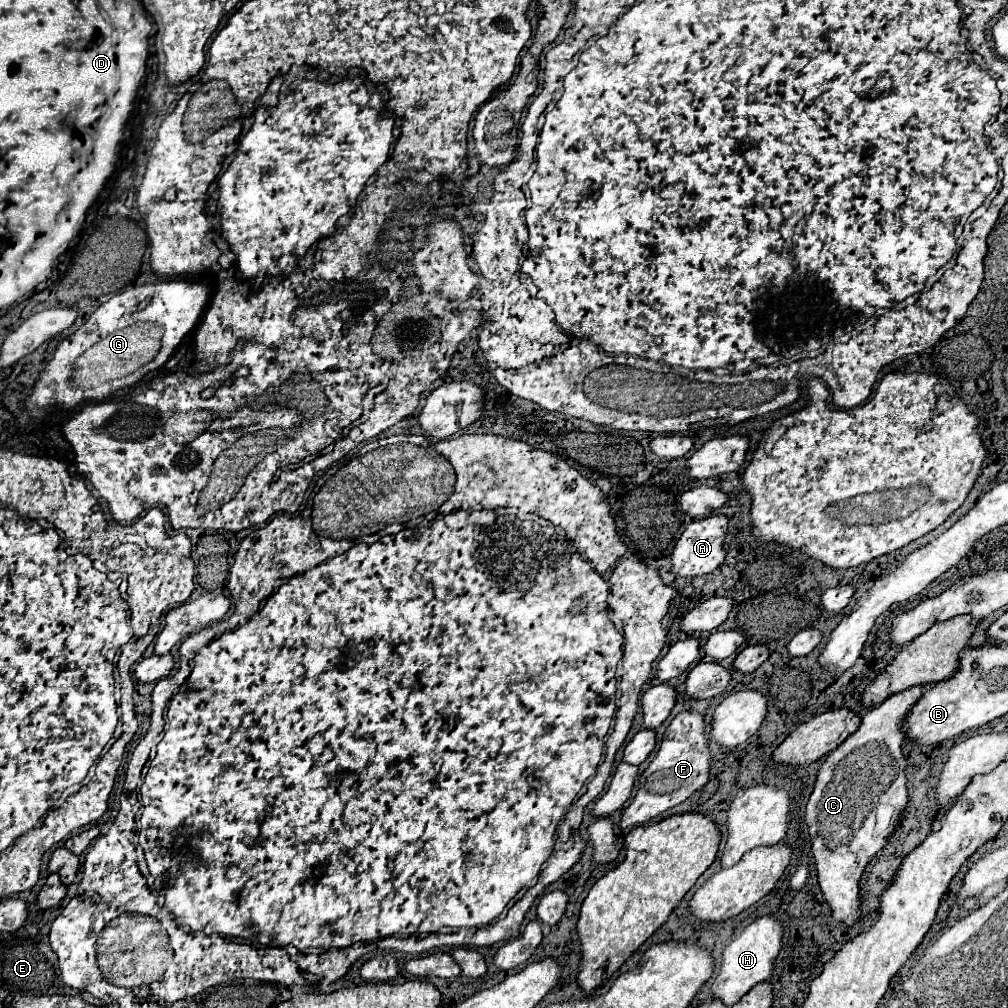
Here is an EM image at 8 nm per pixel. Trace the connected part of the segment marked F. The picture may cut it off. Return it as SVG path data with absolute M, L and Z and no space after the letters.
M680 712L666 728L656 756L652 758L648 768L640 774L638 782L644 784L638 786L630 806L622 810L618 828L626 830L646 824L650 818L684 802L692 792L696 792L708 782L708 770L710 770L710 750L704 732L704 718L698 712Z

